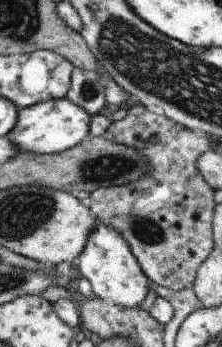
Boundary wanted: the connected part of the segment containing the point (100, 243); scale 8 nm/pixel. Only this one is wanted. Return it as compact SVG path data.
M97 222L77 265L80 272L91 282L96 296L117 306L137 308L149 294L150 278L145 274L144 267L133 254L125 234L121 234L121 230L117 230L115 226L109 226L109 222Z

